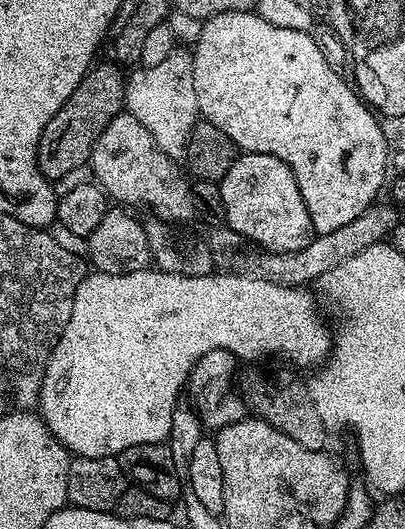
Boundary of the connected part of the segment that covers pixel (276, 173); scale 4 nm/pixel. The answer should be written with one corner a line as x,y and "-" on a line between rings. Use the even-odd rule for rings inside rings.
251,151
239,154
232,169
224,173
218,183
220,197
224,197
225,226
234,230
243,240
251,239
259,243
259,248
267,252
281,252
300,250
308,245
316,235
312,225
312,217
308,213
308,205
304,205
304,197
300,197
300,185
296,185
296,177
280,157
272,157
268,153
252,153

